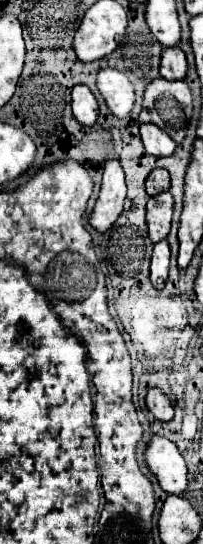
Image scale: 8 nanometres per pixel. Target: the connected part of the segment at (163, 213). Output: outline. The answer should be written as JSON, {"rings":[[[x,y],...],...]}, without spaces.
{"rings":[[[162,192],[158,196],[148,198],[148,234],[150,240],[156,244],[160,240],[166,240],[170,232],[170,220],[172,220],[172,210],[174,210],[174,200],[170,192]]]}

